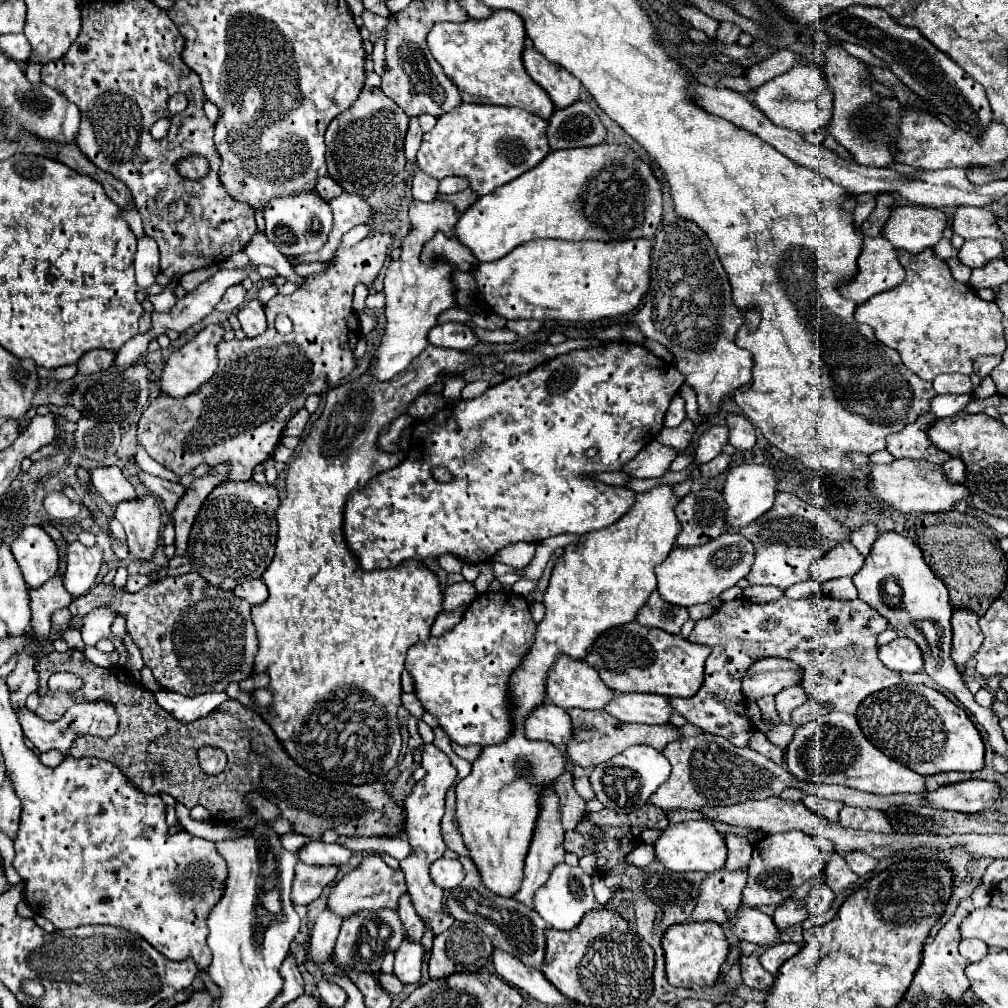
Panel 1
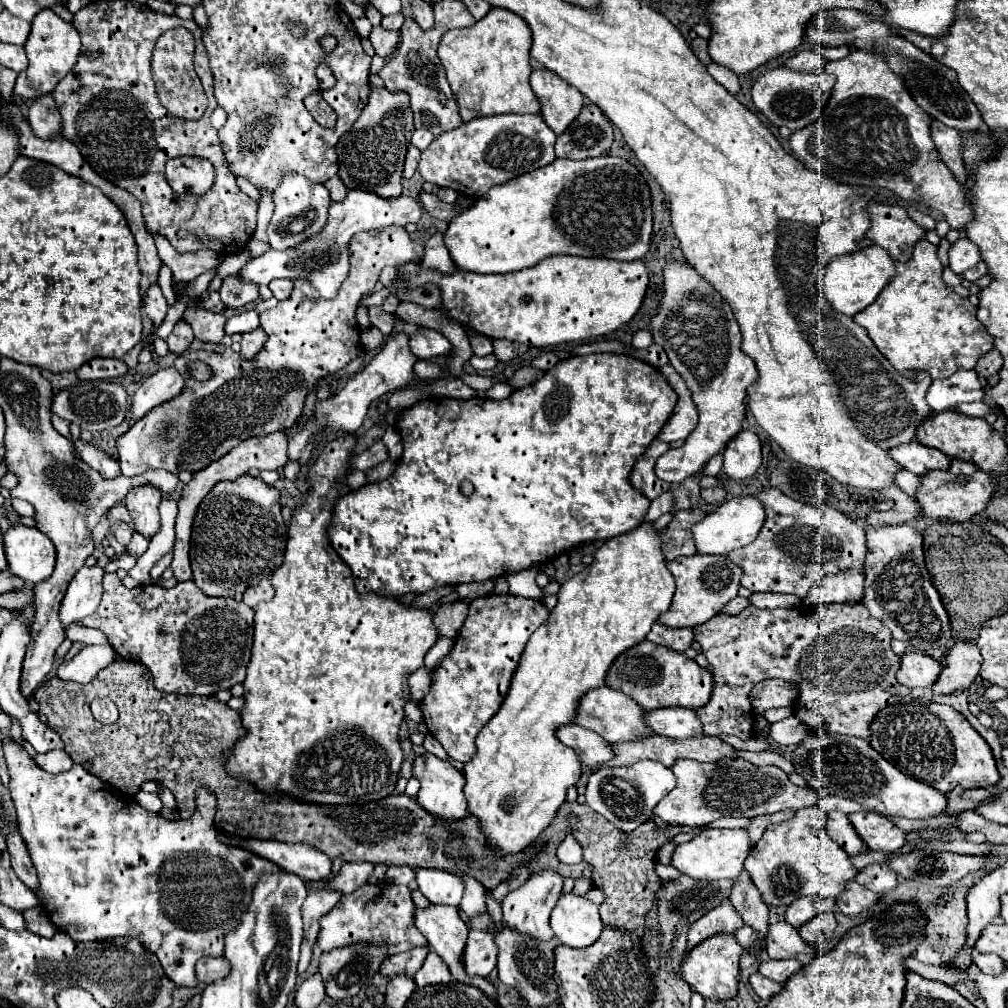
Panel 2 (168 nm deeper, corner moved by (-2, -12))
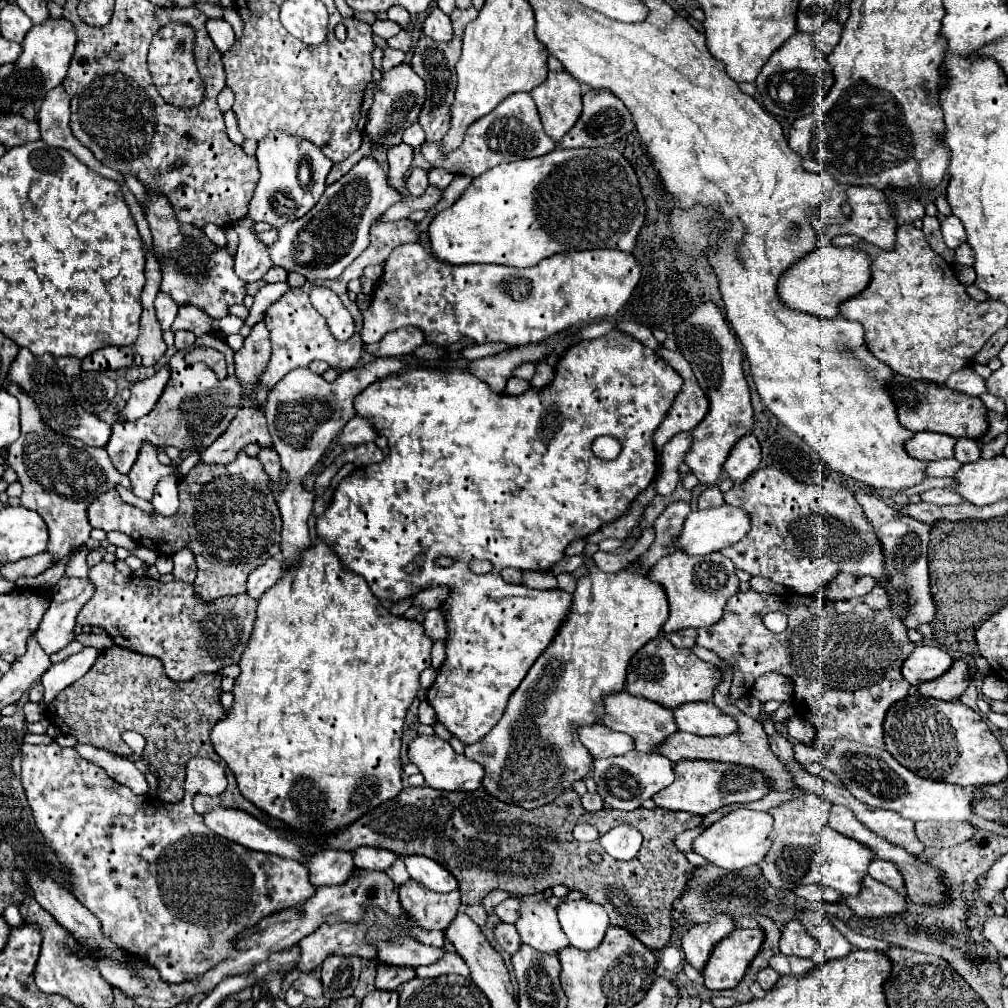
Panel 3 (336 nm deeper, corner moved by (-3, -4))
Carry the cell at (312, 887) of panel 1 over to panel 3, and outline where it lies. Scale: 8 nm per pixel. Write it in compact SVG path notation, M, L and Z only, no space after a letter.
M360 847L354 851L354 863L360 869L370 869L370 871L386 871L400 855L388 849L378 849L378 847Z

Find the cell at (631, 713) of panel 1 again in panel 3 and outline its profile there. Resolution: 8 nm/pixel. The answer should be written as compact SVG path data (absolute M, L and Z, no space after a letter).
M712 701L686 703L674 709L674 719L680 731L694 735L730 735L738 729L738 721L732 715L720 711Z

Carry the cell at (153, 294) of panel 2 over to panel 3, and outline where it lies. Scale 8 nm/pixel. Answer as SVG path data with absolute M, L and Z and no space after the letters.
M158 293L156 301L154 301L154 307L156 307L156 319L158 319L162 331L168 331L170 325L172 325L172 321L176 319L178 305L172 299L168 299L168 295Z

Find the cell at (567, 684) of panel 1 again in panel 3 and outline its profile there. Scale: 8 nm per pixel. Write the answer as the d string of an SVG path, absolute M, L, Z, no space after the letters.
M622 691L622 693L614 693L604 697L606 703L606 713L602 717L602 723L614 731L622 731L628 733L630 737L634 737L636 741L636 749L644 751L644 753L652 753L654 749L658 749L672 733L678 731L678 725L674 721L674 713L662 705L656 705L648 699L642 697L632 697L630 693Z

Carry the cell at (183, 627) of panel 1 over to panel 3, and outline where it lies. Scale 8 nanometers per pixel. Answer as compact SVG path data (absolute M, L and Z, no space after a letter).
M98 563L96 567L90 569L90 581L94 583L94 595L90 601L80 609L78 613L78 623L80 625L92 625L92 627L102 627L116 645L128 647L136 653L152 655L158 657L164 665L166 675L172 681L190 681L198 673L218 673L222 667L238 663L242 657L242 651L248 645L248 639L252 635L254 619L256 619L256 607L258 601L252 597L244 595L234 595L234 597L220 597L212 605L204 605L192 585L184 585L180 581L172 583L160 583L152 577L124 577L122 573L116 571L112 563Z

